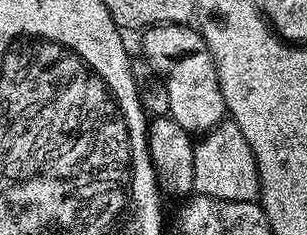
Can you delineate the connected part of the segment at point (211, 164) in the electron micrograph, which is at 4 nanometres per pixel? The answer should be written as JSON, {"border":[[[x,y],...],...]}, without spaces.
{"border":[[[223,120],[213,130],[201,136],[193,155],[193,192],[218,200],[250,201],[259,198],[259,171],[255,154],[233,120]]]}

